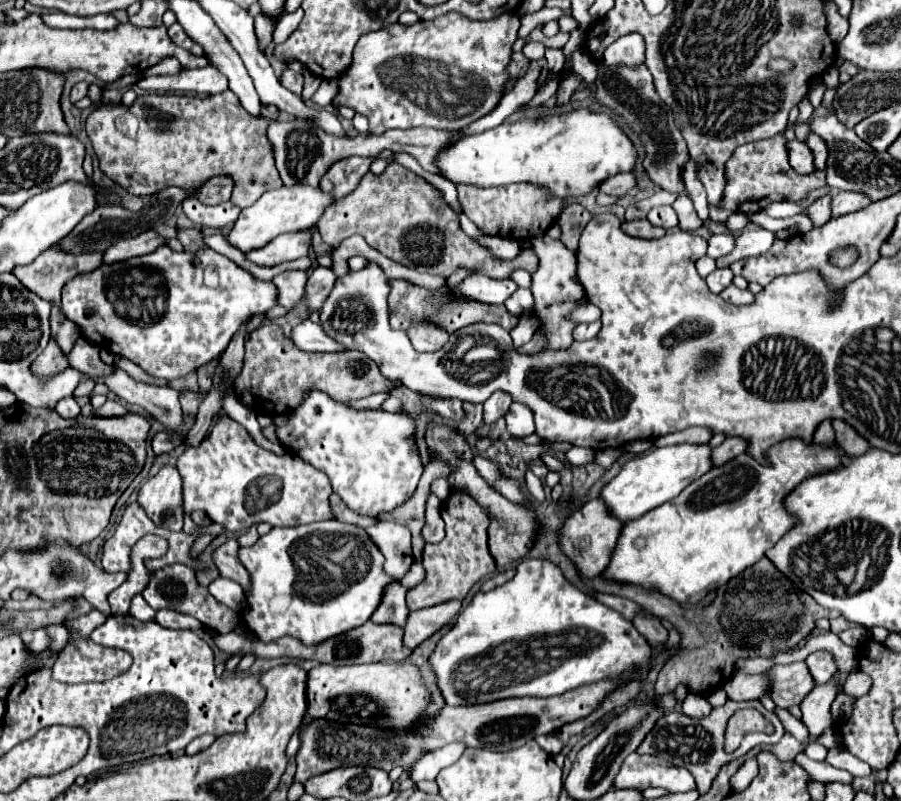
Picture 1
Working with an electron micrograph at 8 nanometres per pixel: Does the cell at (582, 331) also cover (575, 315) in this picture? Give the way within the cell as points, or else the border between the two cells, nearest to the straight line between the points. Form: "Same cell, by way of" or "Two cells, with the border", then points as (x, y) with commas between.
Two cells, with the border (575, 325), (599, 321)

